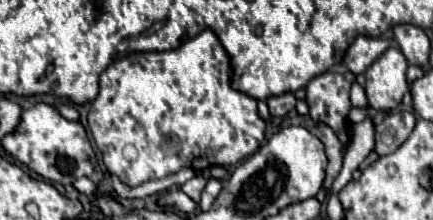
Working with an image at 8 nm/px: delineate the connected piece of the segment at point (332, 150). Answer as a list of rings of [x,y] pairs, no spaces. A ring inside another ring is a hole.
[[[316,124],[316,128],[312,130],[314,136],[320,138],[320,142],[324,144],[324,150],[326,150],[326,156],[328,156],[328,168],[326,168],[326,177],[323,185],[316,195],[316,198],[320,203],[324,203],[327,192],[331,189],[334,178],[338,176],[340,168],[342,168],[342,158],[344,158],[344,148],[338,140],[338,136],[328,128],[328,126],[322,126],[322,124]]]

